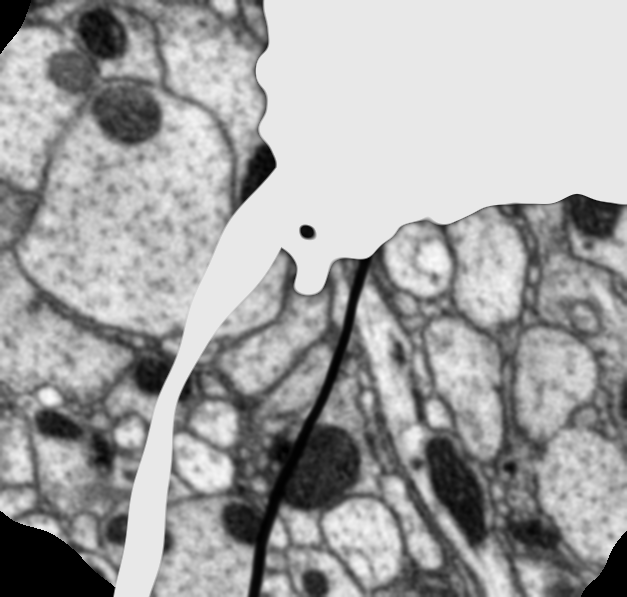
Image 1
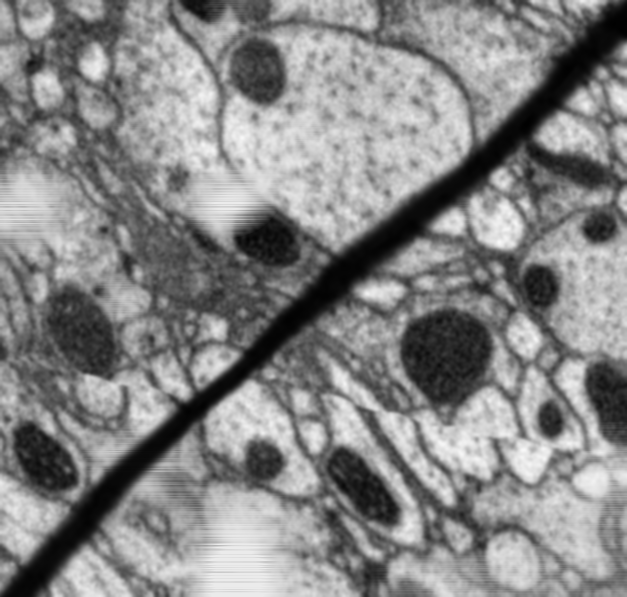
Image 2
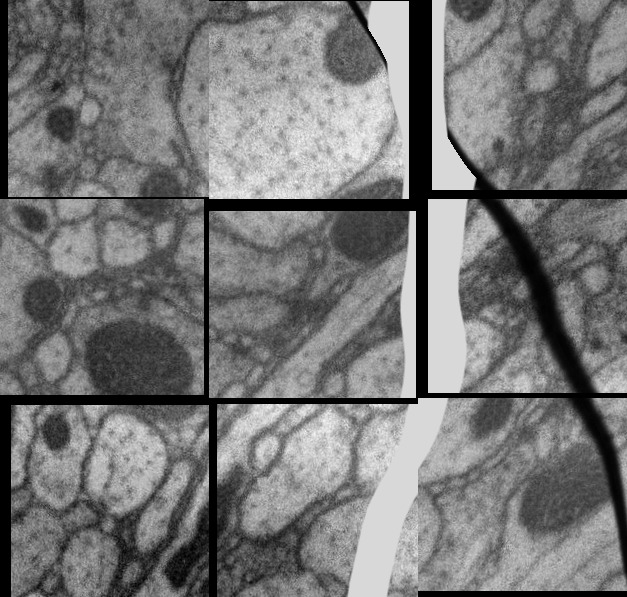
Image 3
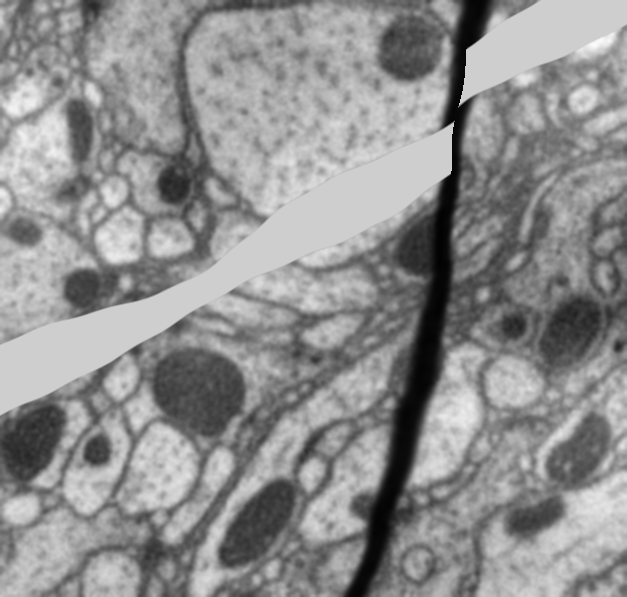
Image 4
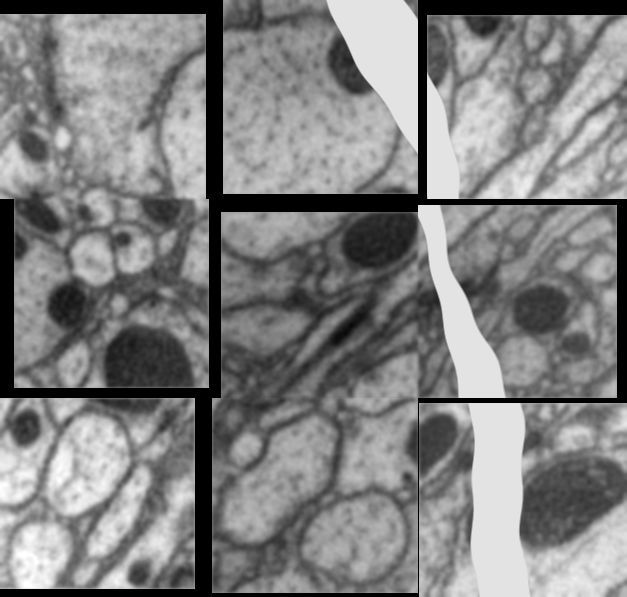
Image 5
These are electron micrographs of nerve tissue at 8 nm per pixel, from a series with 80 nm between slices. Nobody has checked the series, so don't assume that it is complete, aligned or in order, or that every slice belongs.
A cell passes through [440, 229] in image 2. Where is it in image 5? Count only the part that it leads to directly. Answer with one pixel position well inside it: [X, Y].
[135, 251]

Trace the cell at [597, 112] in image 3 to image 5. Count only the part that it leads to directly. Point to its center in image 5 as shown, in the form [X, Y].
[593, 128]

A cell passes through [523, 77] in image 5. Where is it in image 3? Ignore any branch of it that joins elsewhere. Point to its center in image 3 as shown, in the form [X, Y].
[542, 77]

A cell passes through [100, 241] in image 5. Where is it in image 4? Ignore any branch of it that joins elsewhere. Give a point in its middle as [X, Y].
[119, 242]

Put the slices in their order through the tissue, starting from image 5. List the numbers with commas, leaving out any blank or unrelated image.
5, 3, 1, 4, 2

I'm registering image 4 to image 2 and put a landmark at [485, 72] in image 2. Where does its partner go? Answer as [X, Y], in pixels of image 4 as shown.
[169, 18]

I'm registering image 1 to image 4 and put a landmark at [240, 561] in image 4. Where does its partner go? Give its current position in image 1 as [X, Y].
[477, 507]

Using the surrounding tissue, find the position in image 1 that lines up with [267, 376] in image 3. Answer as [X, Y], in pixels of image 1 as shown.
[368, 369]

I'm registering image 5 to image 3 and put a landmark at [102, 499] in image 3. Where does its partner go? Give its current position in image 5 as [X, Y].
[63, 494]

